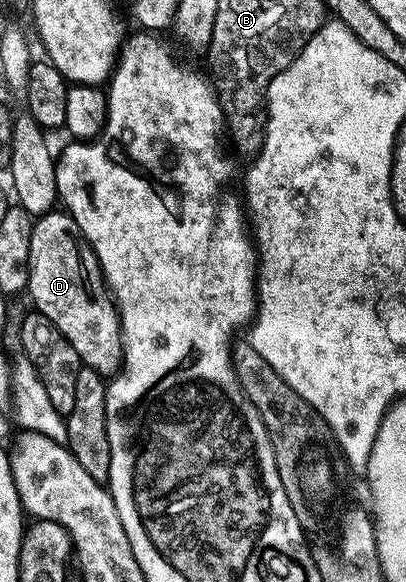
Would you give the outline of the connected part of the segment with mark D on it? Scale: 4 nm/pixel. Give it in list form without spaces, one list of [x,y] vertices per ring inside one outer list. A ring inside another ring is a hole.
[[[51,210],[34,220],[28,296],[34,299],[33,307],[60,330],[62,337],[72,346],[72,350],[76,350],[85,367],[96,370],[104,378],[113,377],[121,369],[122,321],[118,319],[118,306],[106,286],[106,279],[102,276],[102,268],[93,248],[84,238],[80,226],[76,226],[76,222],[65,210]]]

